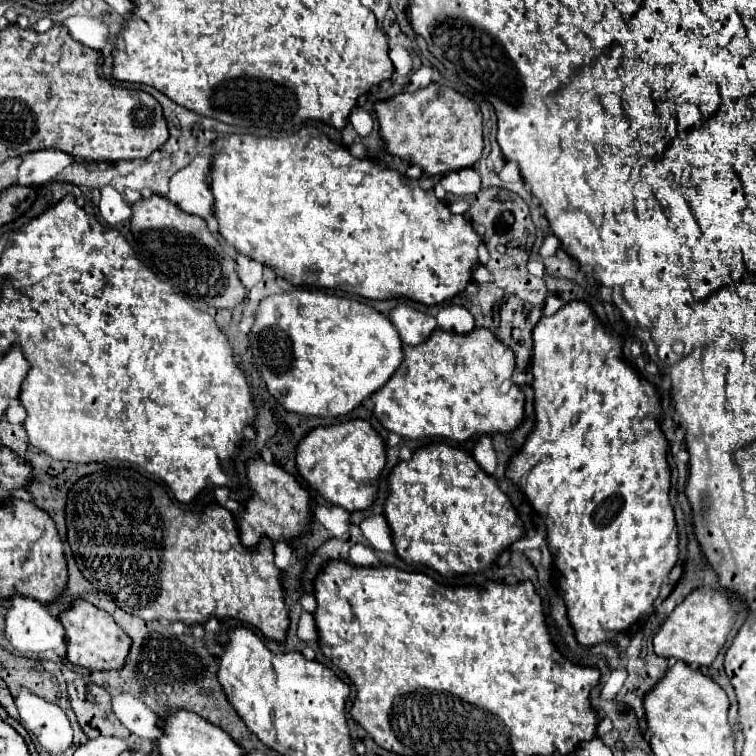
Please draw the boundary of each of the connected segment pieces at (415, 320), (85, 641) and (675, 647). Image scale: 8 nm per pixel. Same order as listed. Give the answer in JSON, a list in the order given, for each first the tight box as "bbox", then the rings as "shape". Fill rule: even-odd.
[{"bbox":[389,304,437,346],"shape":[[[399,304],[397,308],[393,308],[393,312],[389,314],[389,320],[397,328],[403,344],[409,344],[409,346],[421,344],[437,328],[437,322],[433,316],[423,314],[407,304]]]},{"bbox":[61,600,131,670],"shape":[[[77,600],[73,608],[65,610],[61,614],[61,622],[67,632],[67,660],[75,666],[87,668],[87,670],[119,670],[123,668],[129,648],[131,648],[131,638],[119,628],[119,624],[113,620],[111,614],[105,610],[95,608],[93,604],[85,600]]]},{"bbox":[653,588,735,666],"shape":[[[697,588],[669,614],[661,630],[655,634],[653,638],[655,654],[663,658],[677,658],[693,666],[709,666],[717,658],[723,644],[727,642],[733,624],[735,612],[729,594],[713,588]]]}]

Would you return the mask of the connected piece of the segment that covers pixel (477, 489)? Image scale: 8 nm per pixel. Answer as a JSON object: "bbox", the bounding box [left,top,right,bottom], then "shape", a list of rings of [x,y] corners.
{"bbox":[385,444,525,576],"shape":[[[431,444],[413,454],[409,462],[399,462],[389,476],[389,498],[385,502],[385,518],[393,530],[397,554],[407,564],[423,564],[441,576],[463,576],[487,570],[503,550],[525,534],[511,500],[501,492],[493,476],[487,476],[471,454],[447,444]]]}

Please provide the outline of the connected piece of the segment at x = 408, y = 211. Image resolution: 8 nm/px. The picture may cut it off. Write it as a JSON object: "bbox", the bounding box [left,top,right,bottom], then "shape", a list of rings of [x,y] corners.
{"bbox":[211,126,481,306],"shape":[[[313,126],[303,128],[299,134],[287,136],[287,138],[261,138],[251,134],[227,134],[225,138],[219,138],[213,142],[215,160],[211,170],[211,190],[215,196],[215,218],[219,222],[219,234],[227,240],[227,244],[235,246],[237,252],[269,266],[277,276],[285,278],[293,286],[307,286],[307,288],[329,288],[329,290],[343,290],[349,294],[357,294],[361,298],[369,300],[389,300],[389,298],[409,298],[413,302],[435,306],[445,300],[455,298],[459,292],[467,288],[467,284],[473,280],[471,272],[473,266],[479,264],[477,248],[481,244],[479,234],[473,230],[471,220],[467,216],[451,214],[449,206],[435,196],[435,192],[423,190],[417,182],[413,182],[413,188],[407,184],[405,176],[391,168],[381,168],[373,164],[371,160],[359,160],[349,150],[345,150],[339,144],[333,144],[327,136],[325,140],[321,136],[311,136],[311,132],[321,132]]]}

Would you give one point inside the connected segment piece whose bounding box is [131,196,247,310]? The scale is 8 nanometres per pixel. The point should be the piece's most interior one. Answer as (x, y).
(178, 247)

